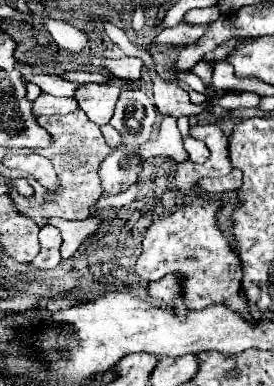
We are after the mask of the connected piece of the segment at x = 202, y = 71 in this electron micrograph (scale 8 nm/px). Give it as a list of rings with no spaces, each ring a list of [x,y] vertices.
[[[200,61],[198,65],[194,65],[192,73],[198,75],[204,81],[204,87],[212,87],[212,67],[210,67],[210,63]]]

